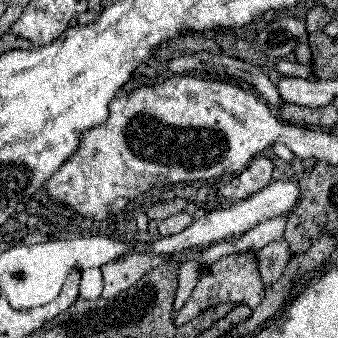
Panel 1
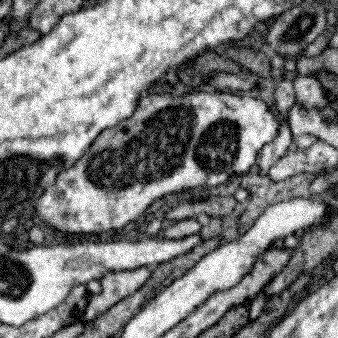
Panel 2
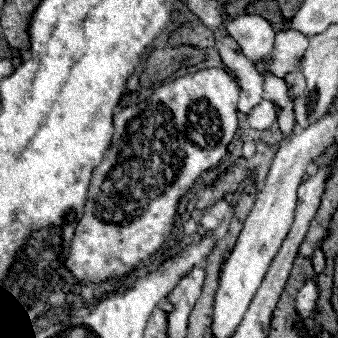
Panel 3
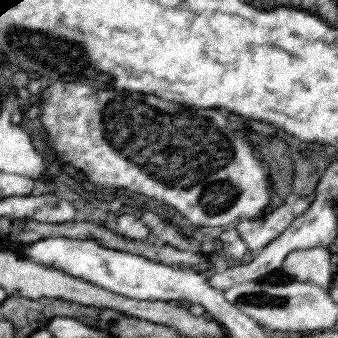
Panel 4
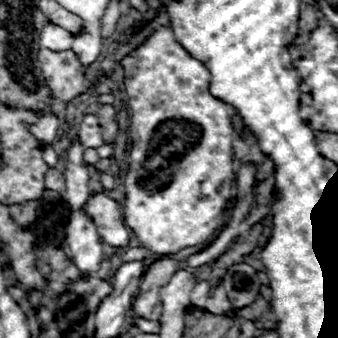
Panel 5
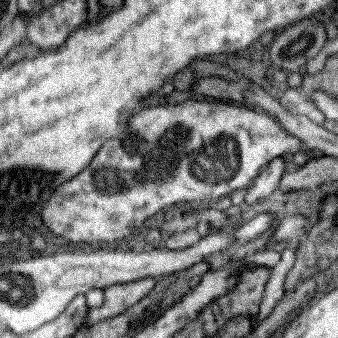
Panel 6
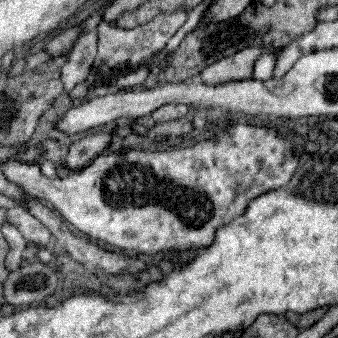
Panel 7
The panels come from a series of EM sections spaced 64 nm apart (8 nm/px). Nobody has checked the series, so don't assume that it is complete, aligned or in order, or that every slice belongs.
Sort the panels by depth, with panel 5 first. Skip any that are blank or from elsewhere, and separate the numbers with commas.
5, 1, 7, 6, 2, 3, 4

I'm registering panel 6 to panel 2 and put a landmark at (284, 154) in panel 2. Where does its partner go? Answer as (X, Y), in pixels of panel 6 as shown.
(287, 167)

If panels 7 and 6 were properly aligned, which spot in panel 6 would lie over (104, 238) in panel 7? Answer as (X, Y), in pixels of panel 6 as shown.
(226, 104)

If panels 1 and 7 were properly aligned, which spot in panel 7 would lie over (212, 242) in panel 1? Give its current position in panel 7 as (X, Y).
(137, 90)

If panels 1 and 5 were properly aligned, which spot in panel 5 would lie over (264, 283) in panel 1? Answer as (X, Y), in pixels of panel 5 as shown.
(6, 202)

